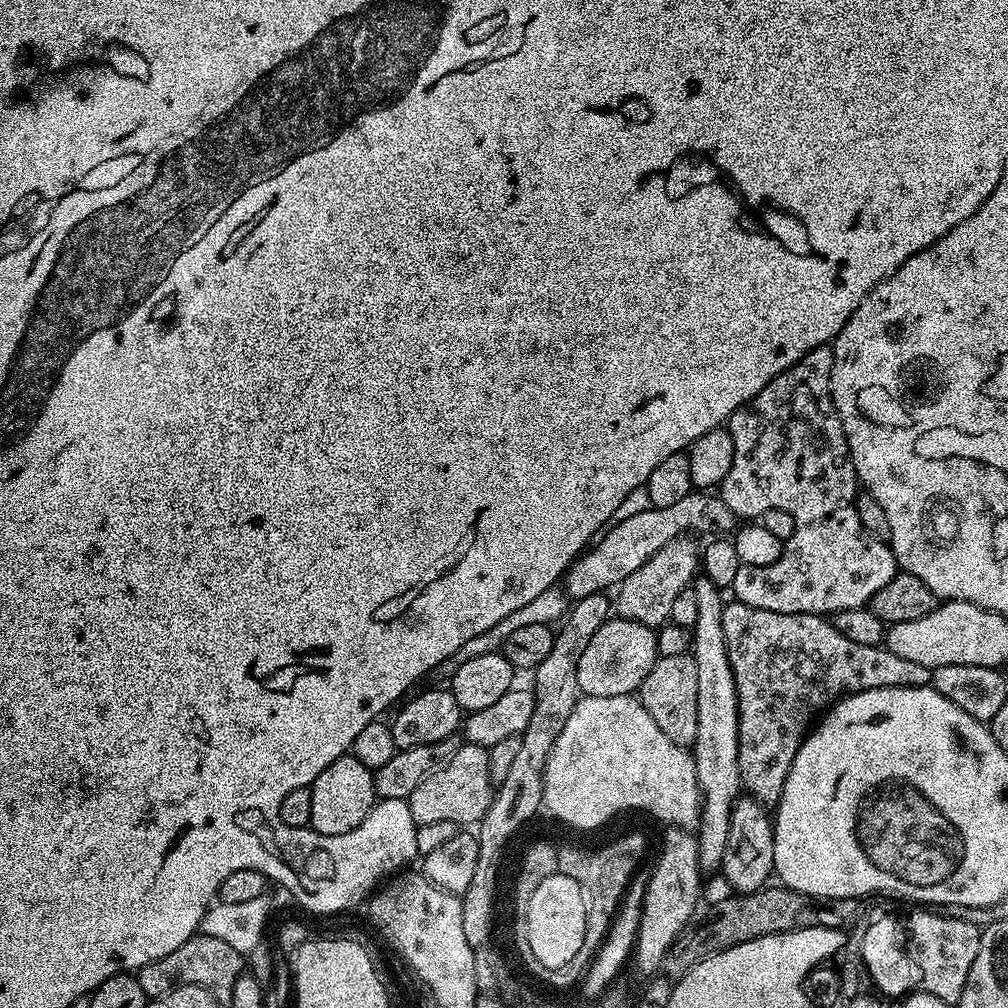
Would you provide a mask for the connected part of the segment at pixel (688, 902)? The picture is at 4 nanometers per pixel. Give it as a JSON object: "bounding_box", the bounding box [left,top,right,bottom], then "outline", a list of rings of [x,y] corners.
{"bounding_box":[634,826,702,978],"outline":[[[675,826],[666,831],[664,849],[661,850],[656,865],[650,868],[644,903],[640,907],[640,925],[635,933],[634,960],[636,958],[636,968],[644,978],[663,969],[670,946],[684,935],[693,923],[692,915],[695,914],[696,907],[702,904],[702,867],[697,837],[691,831]]]}

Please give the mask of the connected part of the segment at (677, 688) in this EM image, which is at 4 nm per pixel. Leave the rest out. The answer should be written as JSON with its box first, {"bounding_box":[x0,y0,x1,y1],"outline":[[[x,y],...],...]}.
{"bounding_box":[638,655,698,746],"outline":[[[692,655],[661,656],[638,689],[640,705],[675,744],[692,746],[698,734],[698,670]]]}

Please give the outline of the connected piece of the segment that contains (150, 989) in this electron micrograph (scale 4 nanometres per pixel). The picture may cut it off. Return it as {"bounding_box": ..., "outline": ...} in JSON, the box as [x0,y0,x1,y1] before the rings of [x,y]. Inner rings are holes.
{"bounding_box":[134,934,245,1006],"outline":[[[203,934],[192,936],[178,950],[170,950],[166,958],[158,958],[154,962],[146,962],[146,966],[135,969],[134,975],[138,986],[142,986],[149,998],[165,996],[177,986],[193,984],[196,988],[206,990],[222,1006],[232,998],[234,982],[245,971],[245,957],[230,942],[222,942],[222,938],[210,938]]]}

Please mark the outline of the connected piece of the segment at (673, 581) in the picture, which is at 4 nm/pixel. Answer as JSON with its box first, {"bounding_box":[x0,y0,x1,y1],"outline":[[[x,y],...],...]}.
{"bounding_box":[614,534,702,626],"outline":[[[685,534],[676,540],[666,542],[658,554],[652,558],[646,558],[630,578],[626,578],[615,589],[614,612],[619,619],[633,620],[639,624],[659,626],[668,620],[670,609],[673,608],[678,594],[689,587],[698,575],[698,569],[702,564],[702,552],[691,535]]]}

